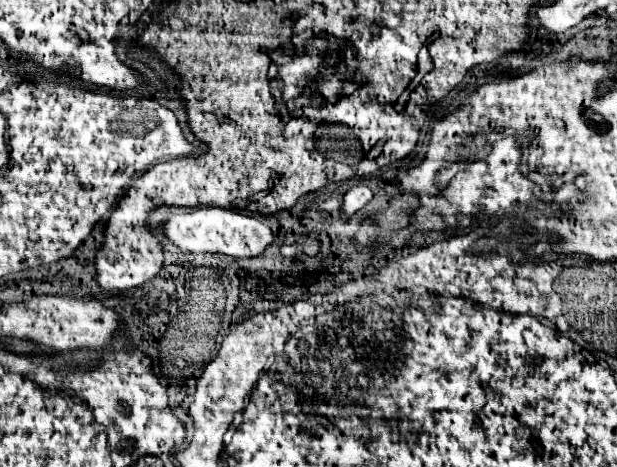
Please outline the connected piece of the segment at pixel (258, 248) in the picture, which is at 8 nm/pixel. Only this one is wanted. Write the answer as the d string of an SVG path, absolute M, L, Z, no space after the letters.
M198 207L190 213L170 213L168 221L160 227L160 235L174 243L182 251L190 253L224 253L232 257L254 257L272 243L272 231L268 225L234 209Z

